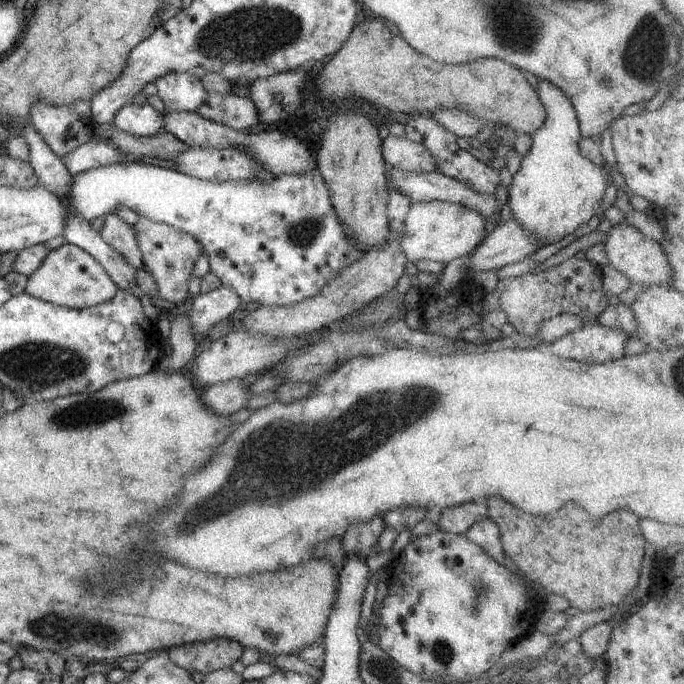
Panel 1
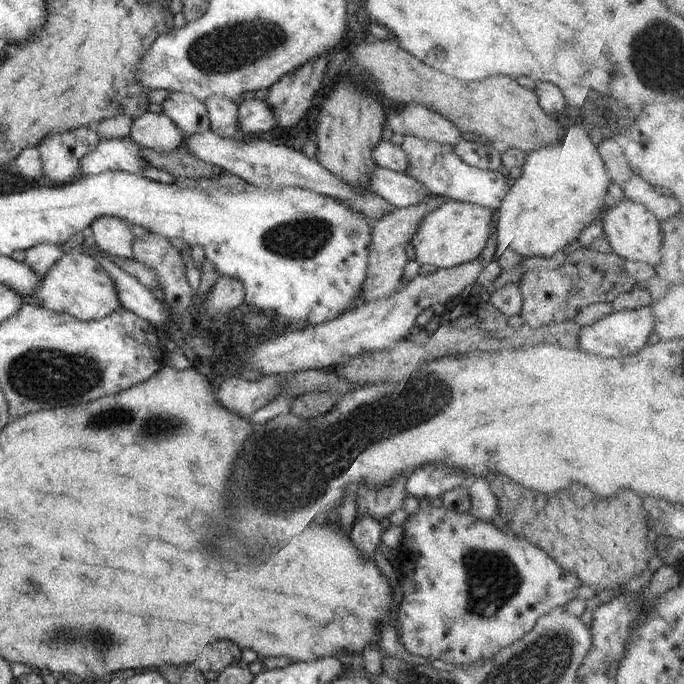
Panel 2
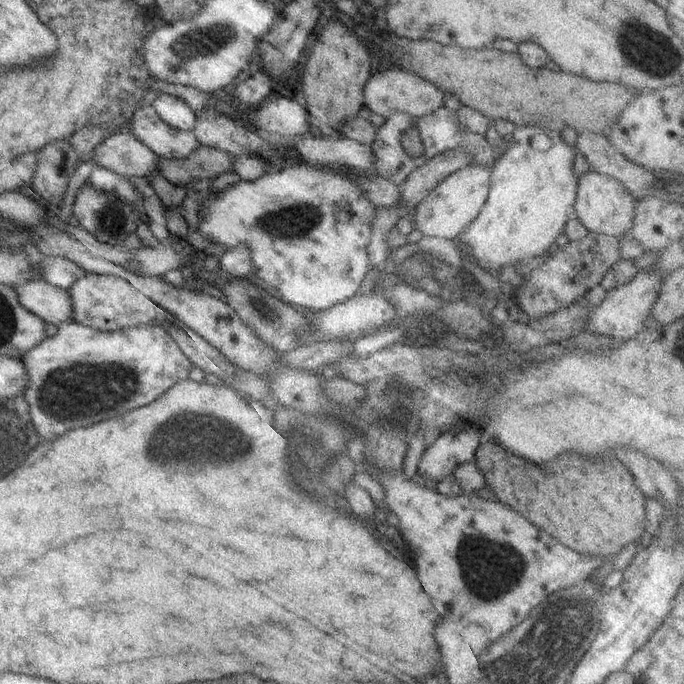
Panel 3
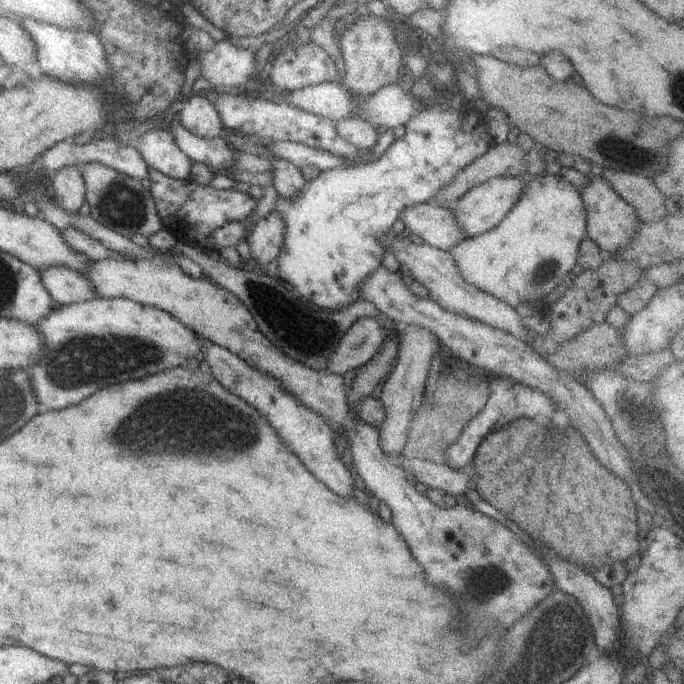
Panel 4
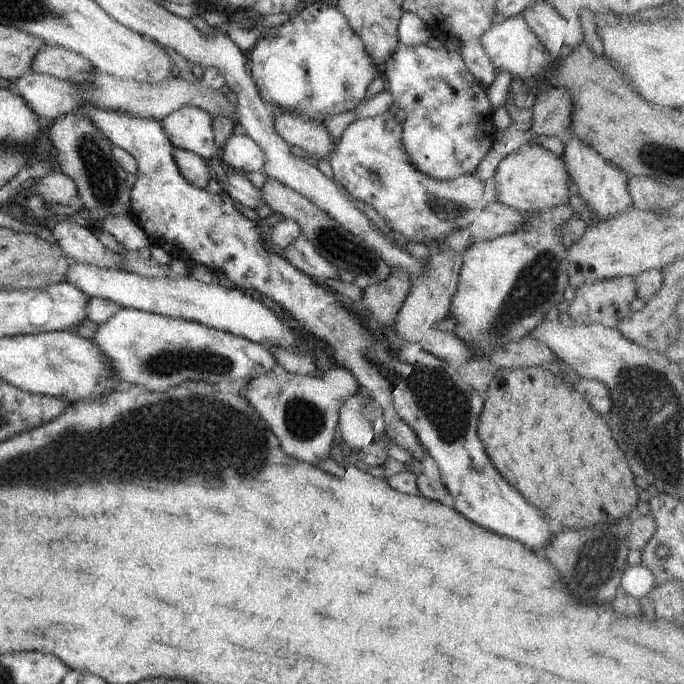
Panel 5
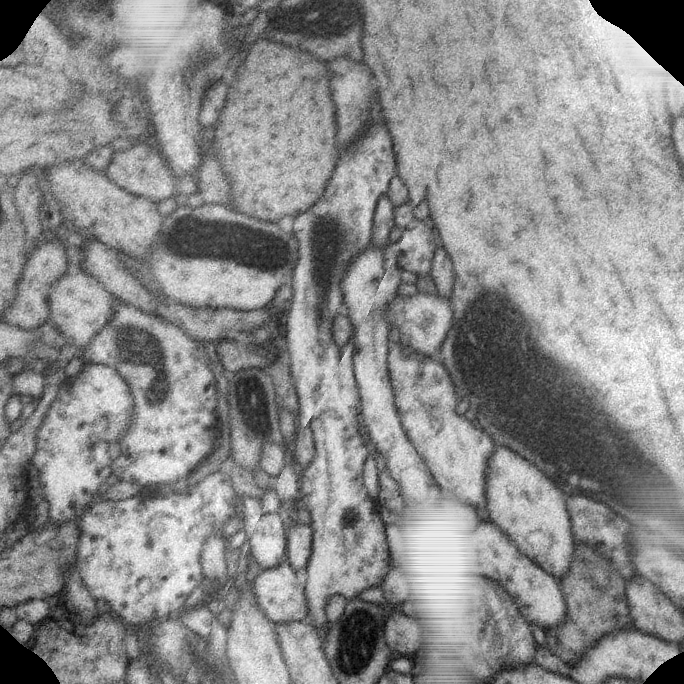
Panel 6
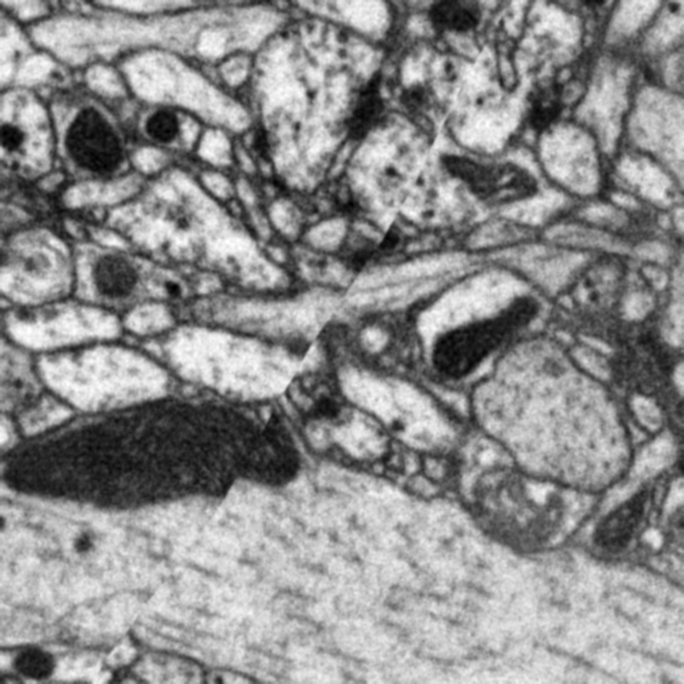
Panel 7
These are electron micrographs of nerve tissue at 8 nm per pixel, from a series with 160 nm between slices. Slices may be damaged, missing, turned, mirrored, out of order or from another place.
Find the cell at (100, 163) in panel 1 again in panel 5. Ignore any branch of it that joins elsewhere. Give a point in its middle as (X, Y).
(196, 171)

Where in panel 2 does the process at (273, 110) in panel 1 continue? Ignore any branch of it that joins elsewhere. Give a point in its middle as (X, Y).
(290, 97)

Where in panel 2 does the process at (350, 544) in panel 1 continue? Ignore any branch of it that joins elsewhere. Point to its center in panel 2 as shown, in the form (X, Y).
(380, 502)

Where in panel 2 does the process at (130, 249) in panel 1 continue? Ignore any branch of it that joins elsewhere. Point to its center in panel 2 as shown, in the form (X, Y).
(113, 236)

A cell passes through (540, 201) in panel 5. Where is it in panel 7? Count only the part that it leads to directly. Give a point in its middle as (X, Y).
(566, 151)

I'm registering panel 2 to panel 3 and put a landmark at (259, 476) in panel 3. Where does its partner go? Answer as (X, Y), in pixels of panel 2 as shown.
(237, 471)

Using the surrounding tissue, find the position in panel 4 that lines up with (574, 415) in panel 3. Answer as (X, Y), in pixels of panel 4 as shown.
(576, 439)

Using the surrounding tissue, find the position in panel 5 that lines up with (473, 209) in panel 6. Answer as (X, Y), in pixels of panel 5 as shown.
(356, 508)

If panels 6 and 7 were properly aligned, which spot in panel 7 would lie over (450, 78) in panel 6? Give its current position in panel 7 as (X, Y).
(482, 597)

